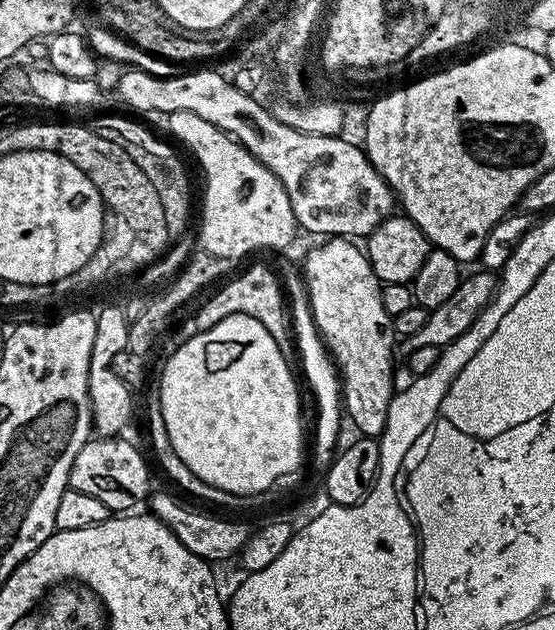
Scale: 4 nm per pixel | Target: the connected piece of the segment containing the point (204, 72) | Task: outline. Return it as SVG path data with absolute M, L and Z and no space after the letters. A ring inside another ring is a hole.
M196 69L193 73L180 73L175 75L168 75L168 85L156 85L156 76L153 81L148 81L148 85L144 85L144 89L140 89L140 93L128 93L128 97L132 97L132 101L136 101L136 111L156 112L161 115L167 115L174 111L190 111L190 115L198 115L198 119L206 119L206 123L214 123L223 133L230 134L233 139L240 142L241 147L245 149L250 155L254 155L265 167L272 172L272 174L280 180L282 187L286 191L286 195L290 199L290 207L294 211L294 219L297 226L301 230L304 229L308 233L325 233L325 238L331 239L334 237L342 237L345 239L364 239L368 234L372 233L380 226L387 217L393 216L394 209L392 209L392 201L394 205L394 194L392 189L384 181L384 177L378 172L375 167L368 162L368 155L364 152L359 144L351 145L350 142L344 138L344 135L337 135L334 137L327 137L326 135L318 135L317 133L304 133L300 129L295 129L292 125L288 125L285 121L281 121L275 112L271 113L266 106L260 101L255 101L257 98L253 94L246 91L238 91L238 87L227 76L223 77L216 69Z

